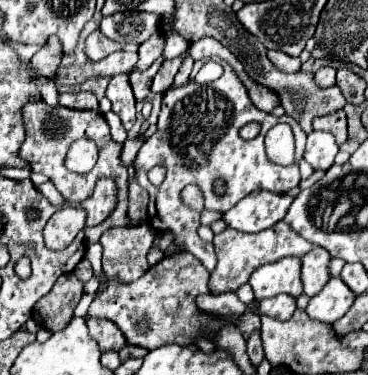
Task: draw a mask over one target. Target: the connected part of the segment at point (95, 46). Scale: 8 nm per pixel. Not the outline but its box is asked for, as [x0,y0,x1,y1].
[86,31,124,61]

